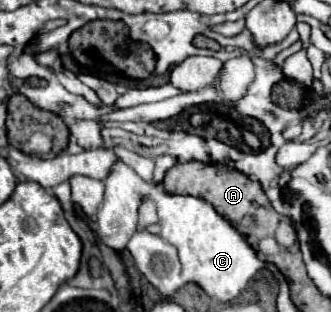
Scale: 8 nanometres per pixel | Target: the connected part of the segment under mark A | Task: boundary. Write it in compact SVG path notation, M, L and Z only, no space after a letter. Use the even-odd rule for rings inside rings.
M186 162L176 164L170 168L164 176L164 188L168 194L192 194L198 198L204 198L208 204L216 208L236 230L240 230L250 246L258 246L258 242L266 236L274 236L274 230L278 226L278 214L270 206L270 200L266 198L262 186L248 176L222 166L222 164L202 164L202 162ZM252 216L258 216L258 224L252 224Z

